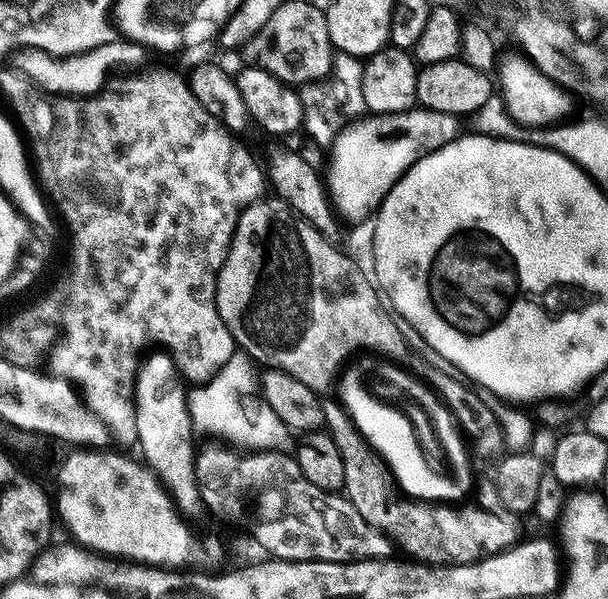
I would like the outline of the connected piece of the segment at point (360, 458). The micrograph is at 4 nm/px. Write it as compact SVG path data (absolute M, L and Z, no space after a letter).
M330 401L324 403L324 427L328 436L334 441L334 445L338 445L338 453L342 453L343 494L354 505L354 509L362 513L364 520L383 535L387 535L399 550L401 547L405 551L403 552L405 556L429 565L440 565L445 561L449 564L475 563L477 559L482 559L489 553L508 550L521 538L521 520L513 511L503 509L491 511L488 507L460 507L464 505L413 499L411 495L405 495L400 490L392 472L388 470L383 457L365 441L363 433L356 427L355 421L350 418L343 406L340 408L338 404L330 403Z

